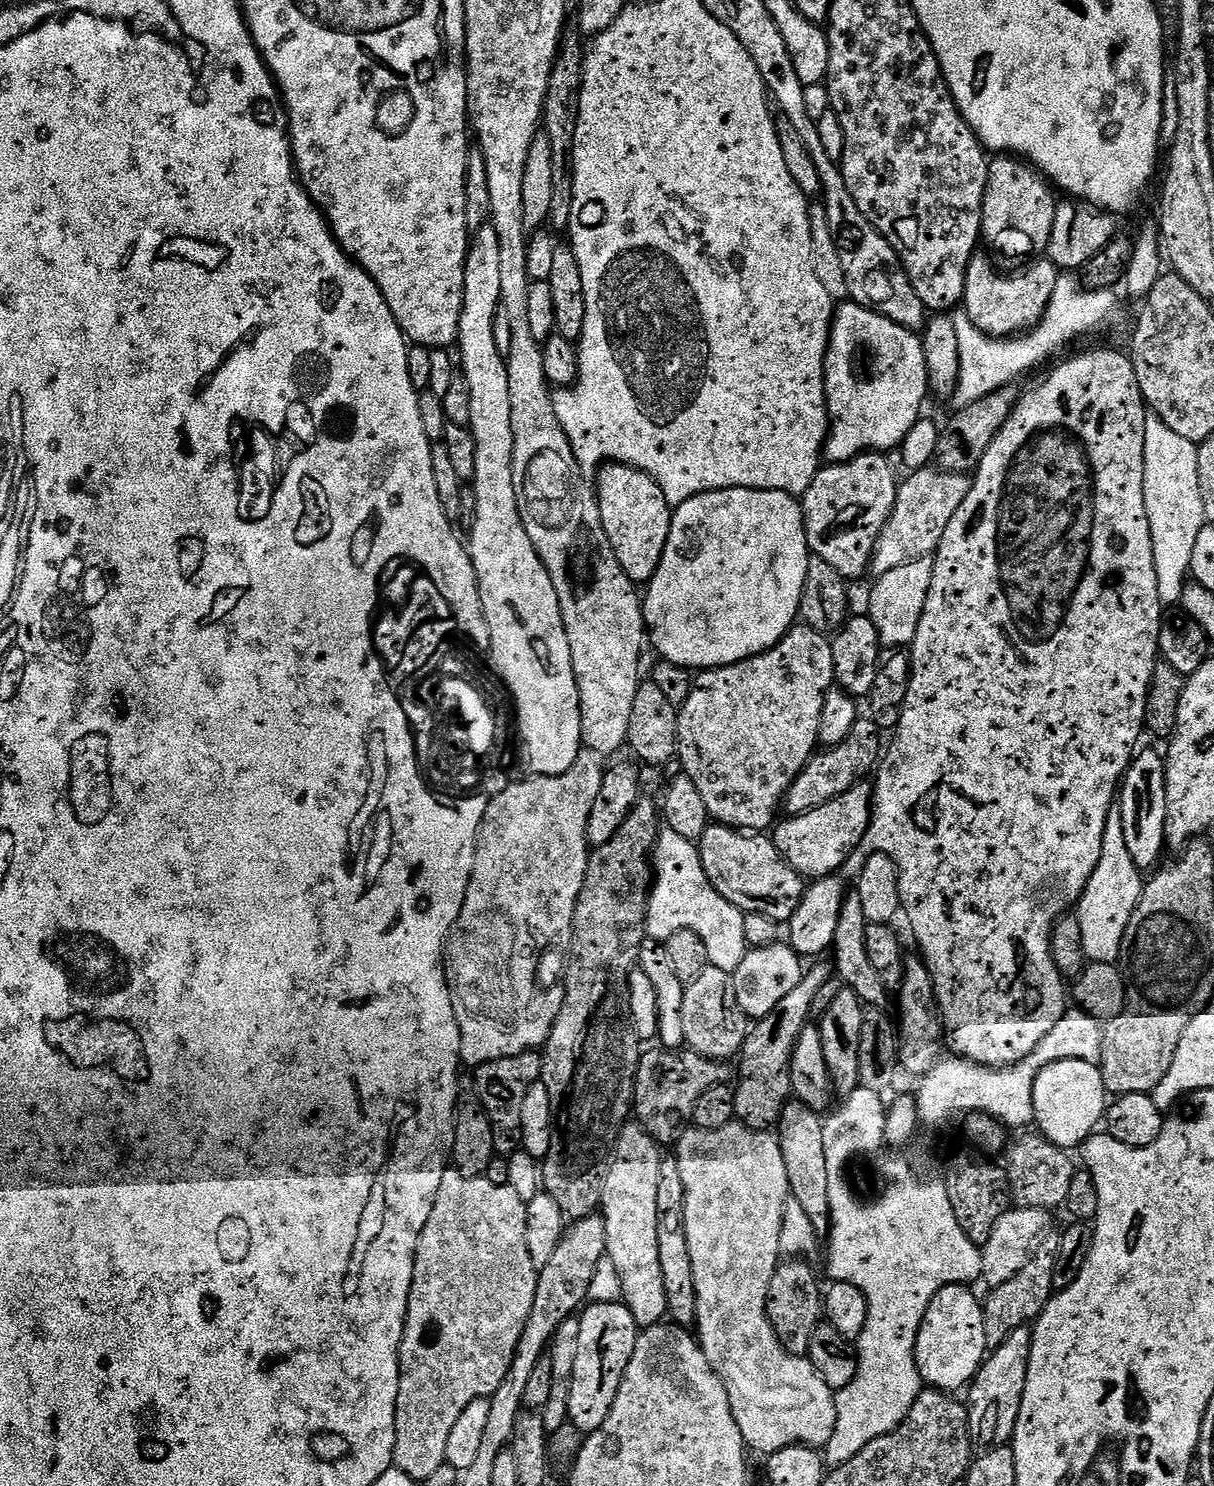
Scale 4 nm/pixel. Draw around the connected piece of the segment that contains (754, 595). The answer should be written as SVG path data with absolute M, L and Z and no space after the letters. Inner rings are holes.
M723 488L717 492L703 492L686 502L682 502L672 513L672 530L666 544L662 562L652 580L646 585L642 596L644 606L644 623L650 644L661 652L667 663L675 664L685 670L711 670L724 668L728 664L737 664L749 660L760 652L775 648L797 623L804 603L804 588L808 584L808 562L810 549L808 535L804 525L804 509L801 501L795 496L778 490L754 490L753 488Z

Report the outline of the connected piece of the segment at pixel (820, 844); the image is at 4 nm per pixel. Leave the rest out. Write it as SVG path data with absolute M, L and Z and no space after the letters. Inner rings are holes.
M861 782L837 800L826 802L801 816L781 819L774 828L776 849L795 872L805 877L819 878L839 873L840 867L851 858L852 851L864 843L864 835L872 822L873 799L873 789Z

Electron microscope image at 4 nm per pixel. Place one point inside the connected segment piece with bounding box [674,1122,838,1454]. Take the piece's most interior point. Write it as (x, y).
(733, 1176)

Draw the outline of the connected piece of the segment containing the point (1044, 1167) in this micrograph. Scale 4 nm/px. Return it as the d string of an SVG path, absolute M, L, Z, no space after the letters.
M1040 1134L1024 1136L1012 1149L1009 1147L1006 1184L1015 1203L1022 1208L1057 1210L1074 1196L1072 1183L1076 1180L1076 1164L1069 1153Z

